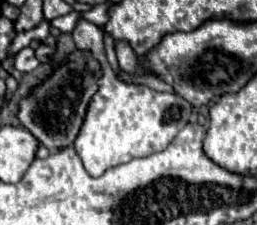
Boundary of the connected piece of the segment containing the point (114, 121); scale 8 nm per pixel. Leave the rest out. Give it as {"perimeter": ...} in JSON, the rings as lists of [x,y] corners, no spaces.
{"perimeter":[[[84,19],[78,21],[76,29],[72,31],[72,37],[76,47],[80,51],[88,49],[102,67],[102,77],[98,79],[98,91],[94,93],[94,99],[90,99],[82,131],[74,141],[76,153],[80,155],[84,169],[92,177],[98,177],[102,175],[102,171],[128,163],[134,157],[146,157],[162,151],[188,123],[192,115],[192,105],[182,97],[178,97],[176,93],[158,93],[144,85],[128,85],[118,81],[104,55],[102,29],[96,27],[94,23]]]}

